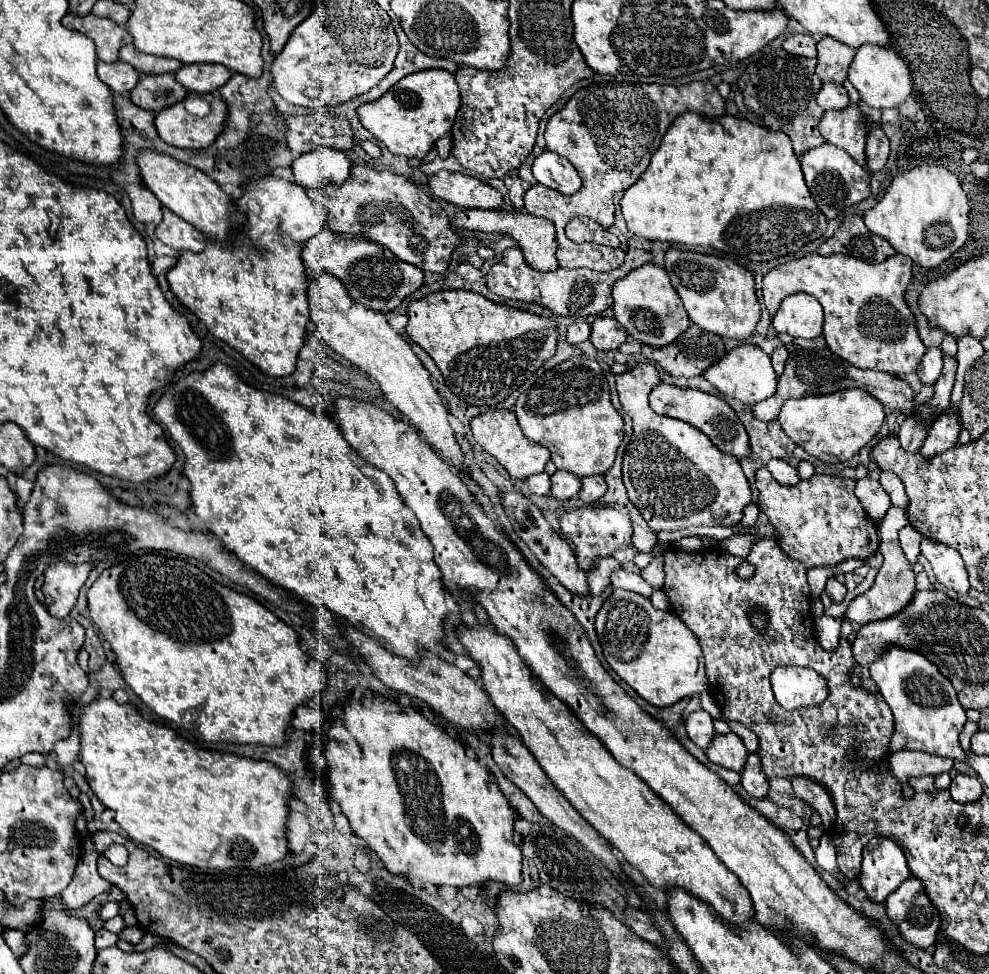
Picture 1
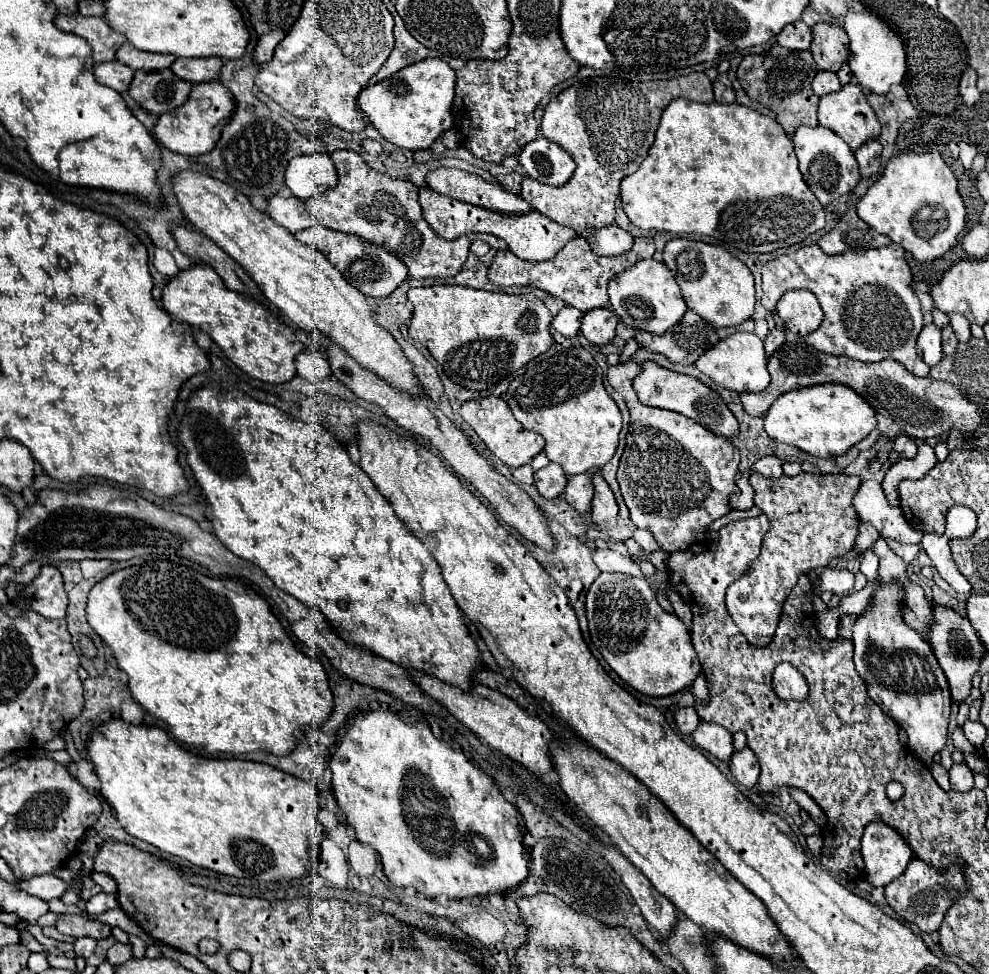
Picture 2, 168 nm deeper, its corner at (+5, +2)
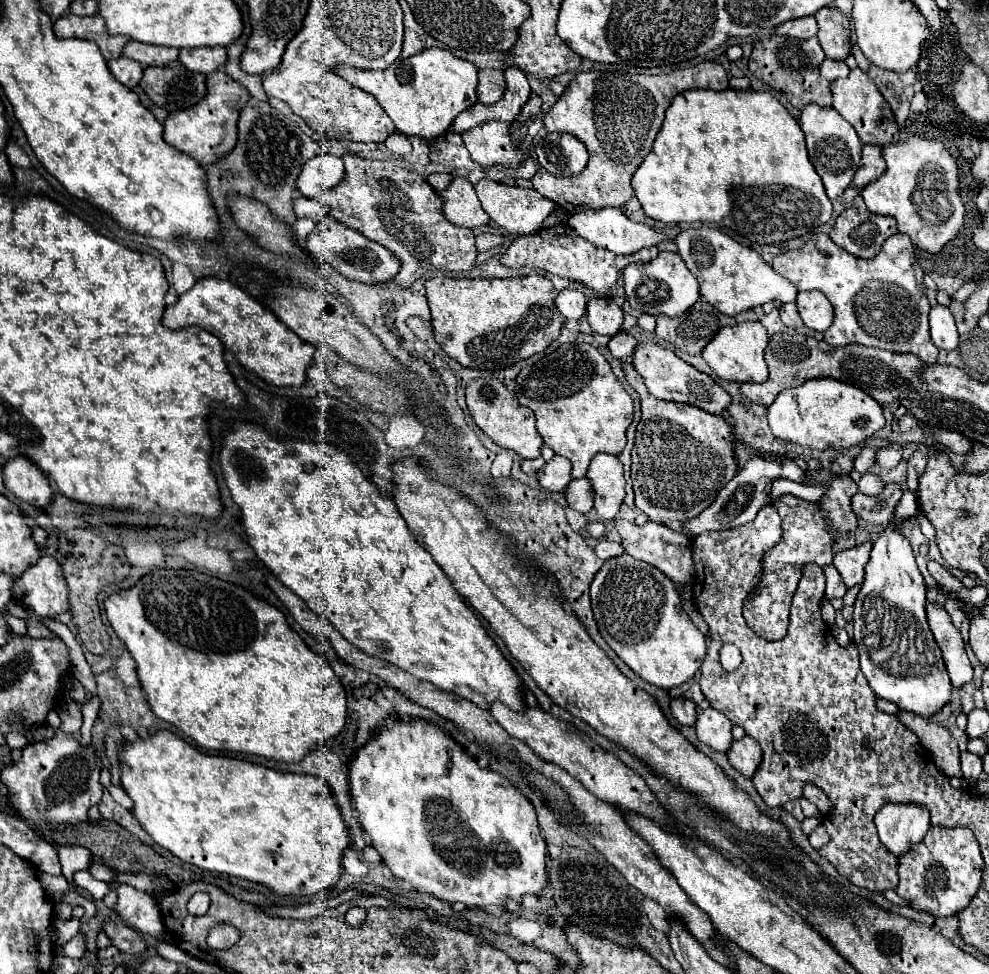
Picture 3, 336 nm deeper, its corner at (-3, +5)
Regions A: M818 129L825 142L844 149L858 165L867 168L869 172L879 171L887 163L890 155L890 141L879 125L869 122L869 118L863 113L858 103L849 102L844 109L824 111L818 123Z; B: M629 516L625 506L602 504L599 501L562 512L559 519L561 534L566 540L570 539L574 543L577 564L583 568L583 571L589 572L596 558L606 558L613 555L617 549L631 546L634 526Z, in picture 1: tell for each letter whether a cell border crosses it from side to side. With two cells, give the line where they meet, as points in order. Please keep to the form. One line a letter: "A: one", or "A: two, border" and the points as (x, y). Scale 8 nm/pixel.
A: two, border (870, 123), (864, 149), (866, 167)
B: one

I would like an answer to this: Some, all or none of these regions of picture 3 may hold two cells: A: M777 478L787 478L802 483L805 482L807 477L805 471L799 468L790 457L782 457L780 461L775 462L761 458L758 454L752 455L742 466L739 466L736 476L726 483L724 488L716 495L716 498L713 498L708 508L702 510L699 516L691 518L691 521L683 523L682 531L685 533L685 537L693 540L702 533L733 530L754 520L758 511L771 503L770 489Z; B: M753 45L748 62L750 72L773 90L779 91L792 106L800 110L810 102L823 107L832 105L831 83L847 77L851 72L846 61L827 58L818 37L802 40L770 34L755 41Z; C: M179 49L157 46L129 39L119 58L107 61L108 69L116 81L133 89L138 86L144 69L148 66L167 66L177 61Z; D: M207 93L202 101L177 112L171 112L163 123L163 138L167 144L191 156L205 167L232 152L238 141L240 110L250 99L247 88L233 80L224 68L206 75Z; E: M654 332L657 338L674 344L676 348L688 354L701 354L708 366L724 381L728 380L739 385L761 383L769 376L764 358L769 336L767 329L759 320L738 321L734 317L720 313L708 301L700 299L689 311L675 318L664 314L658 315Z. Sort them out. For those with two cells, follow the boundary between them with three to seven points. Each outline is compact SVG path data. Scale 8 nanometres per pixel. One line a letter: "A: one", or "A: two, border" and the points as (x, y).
A: one
B: two, border (826, 56), (819, 64), (819, 71), (830, 83)
C: two, border (122, 55), (135, 59), (143, 69)
D: one
E: two, border (738, 321), (734, 324), (724, 325), (701, 350), (701, 353)

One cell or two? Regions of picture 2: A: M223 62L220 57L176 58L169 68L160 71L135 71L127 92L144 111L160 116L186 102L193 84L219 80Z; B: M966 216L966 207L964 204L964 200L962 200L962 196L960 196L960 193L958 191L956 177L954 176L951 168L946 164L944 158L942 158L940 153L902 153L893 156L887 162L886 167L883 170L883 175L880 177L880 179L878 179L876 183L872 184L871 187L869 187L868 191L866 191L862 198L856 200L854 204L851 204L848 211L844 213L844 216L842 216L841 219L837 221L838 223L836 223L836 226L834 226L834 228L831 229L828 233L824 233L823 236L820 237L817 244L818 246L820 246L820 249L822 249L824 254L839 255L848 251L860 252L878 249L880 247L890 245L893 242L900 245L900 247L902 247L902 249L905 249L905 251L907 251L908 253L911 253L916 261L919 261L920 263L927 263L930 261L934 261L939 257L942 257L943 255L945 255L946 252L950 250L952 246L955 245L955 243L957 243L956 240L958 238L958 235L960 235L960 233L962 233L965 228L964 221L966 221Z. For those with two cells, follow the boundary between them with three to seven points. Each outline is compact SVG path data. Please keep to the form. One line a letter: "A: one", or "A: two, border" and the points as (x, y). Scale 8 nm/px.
A: two, border (169, 67), (177, 76), (192, 84)
B: two, border (854, 204), (856, 213), (869, 226), (878, 232), (886, 234), (893, 241)

